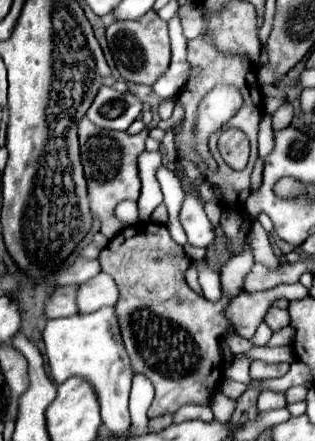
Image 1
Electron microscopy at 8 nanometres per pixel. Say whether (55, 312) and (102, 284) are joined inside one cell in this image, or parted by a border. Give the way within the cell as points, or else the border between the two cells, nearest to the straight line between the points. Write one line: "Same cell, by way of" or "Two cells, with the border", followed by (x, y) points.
Two cells, with the border (78, 285), (77, 296), (75, 297), (75, 303), (78, 307), (78, 313)

